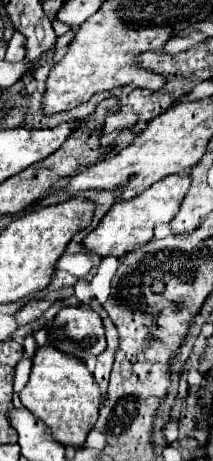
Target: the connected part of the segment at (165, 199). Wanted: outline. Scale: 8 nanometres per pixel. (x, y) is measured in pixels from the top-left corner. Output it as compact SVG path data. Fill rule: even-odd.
M170 175L166 179L160 179L150 189L146 189L144 193L140 193L132 199L120 199L102 217L98 227L84 237L82 247L86 251L92 251L98 257L110 257L110 255L122 257L124 253L134 251L136 247L142 247L144 243L148 243L152 239L154 227L158 223L170 223L170 219L178 213L178 207L182 203L188 187L190 187L188 175L184 175L184 177L182 175Z

